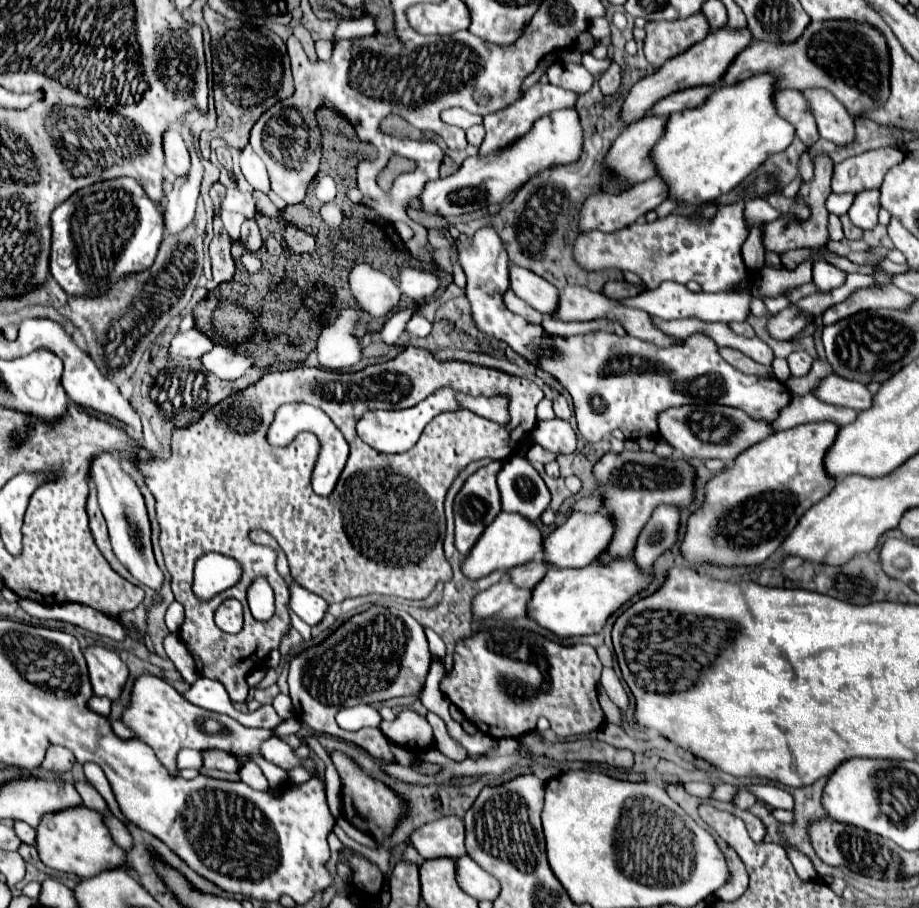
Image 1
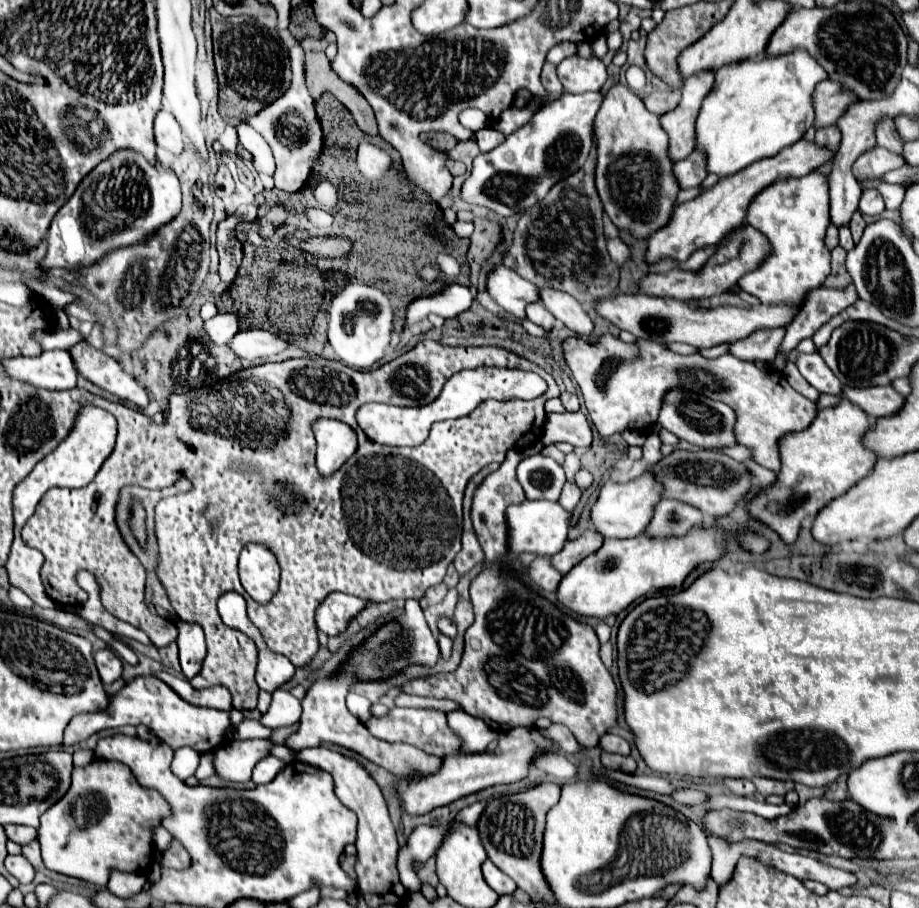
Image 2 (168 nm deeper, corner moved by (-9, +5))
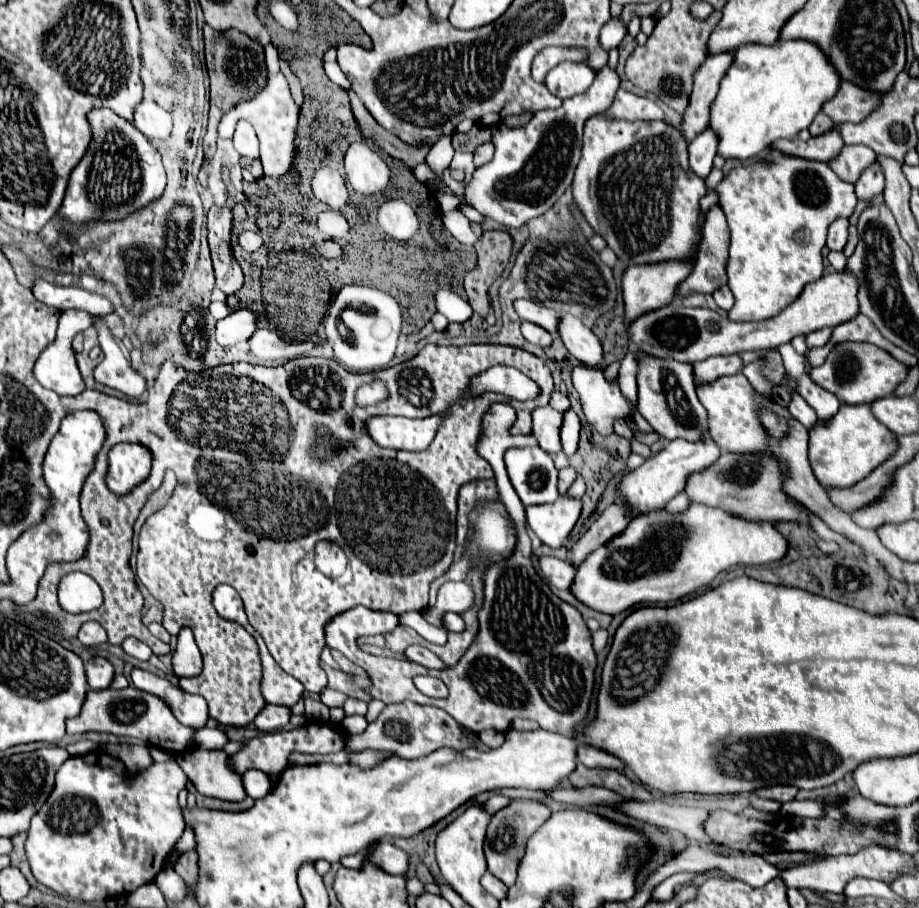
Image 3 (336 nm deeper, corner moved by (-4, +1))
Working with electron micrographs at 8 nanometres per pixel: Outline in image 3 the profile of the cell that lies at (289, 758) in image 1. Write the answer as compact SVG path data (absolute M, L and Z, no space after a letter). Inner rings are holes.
M184 750L176 762L194 784L194 788L208 798L226 802L240 802L246 798L240 774L228 766L228 754L222 750Z

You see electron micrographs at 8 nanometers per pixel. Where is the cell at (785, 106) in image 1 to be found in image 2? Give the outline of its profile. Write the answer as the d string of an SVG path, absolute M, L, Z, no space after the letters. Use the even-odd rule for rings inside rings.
M823 80L813 90L813 108L815 108L815 124L813 128L819 130L821 126L835 124L843 110L853 104L853 94L845 90L841 84Z

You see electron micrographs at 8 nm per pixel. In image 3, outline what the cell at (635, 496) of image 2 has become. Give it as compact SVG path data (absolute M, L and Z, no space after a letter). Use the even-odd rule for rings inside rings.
M708 434L708 438L702 438L700 442L688 442L688 440L676 438L676 440L668 442L668 446L664 446L664 450L650 456L640 468L628 472L622 478L618 498L620 500L624 498L628 502L634 516L650 512L650 510L666 508L668 500L672 496L676 496L686 486L688 474L694 474L698 470L706 470L706 466L712 466L712 462L716 462L716 458L720 458L720 454L722 454L722 450L710 434Z

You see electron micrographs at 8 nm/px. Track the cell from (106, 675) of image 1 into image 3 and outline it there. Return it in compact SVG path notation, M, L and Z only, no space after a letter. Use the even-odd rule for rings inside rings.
M94 656L86 662L86 680L88 680L88 688L92 690L104 690L110 688L114 678L114 668L112 664L102 658L102 656Z

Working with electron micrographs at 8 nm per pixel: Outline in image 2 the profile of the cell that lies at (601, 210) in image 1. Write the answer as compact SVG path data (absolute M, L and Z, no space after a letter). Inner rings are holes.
M693 152L689 158L673 164L673 176L675 176L675 182L677 182L677 186L681 190L695 188L695 186L699 186L703 182L703 178L707 176L703 160L705 160L703 154Z

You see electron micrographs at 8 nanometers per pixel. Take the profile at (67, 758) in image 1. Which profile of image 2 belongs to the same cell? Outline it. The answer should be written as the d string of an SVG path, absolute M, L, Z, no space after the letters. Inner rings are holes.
M149 674L149 676L137 676L131 682L127 682L117 694L111 696L107 710L75 716L69 722L69 726L65 728L63 746L65 748L75 746L99 730L121 728L125 724L131 724L131 726L145 724L155 732L155 736L159 740L163 740L173 750L177 750L181 746L191 746L193 750L197 750L201 754L217 750L217 746L221 746L221 742L227 740L229 728L233 726L229 712L209 710L205 706L193 706L193 704L185 702L179 694L175 694L175 690L169 688L165 682L161 682L157 676Z

